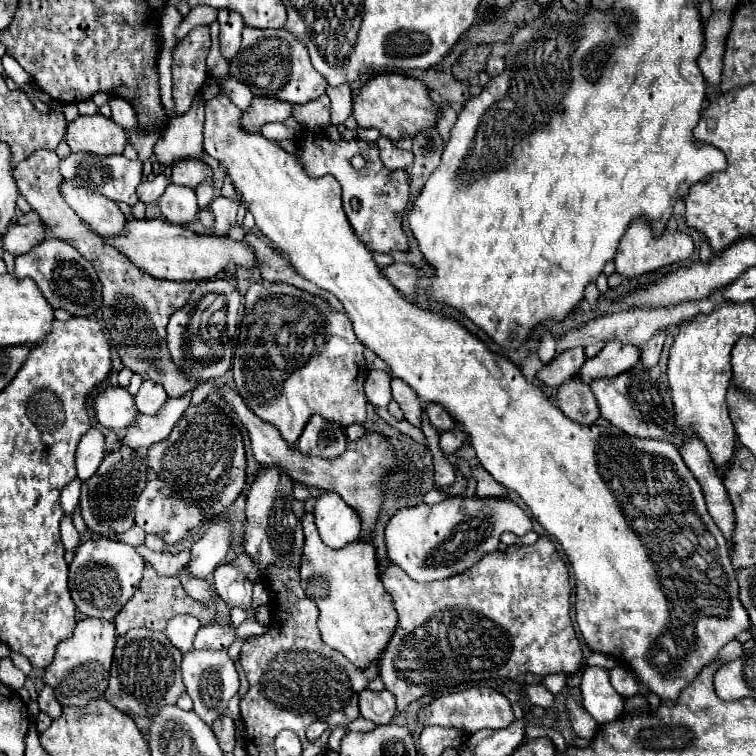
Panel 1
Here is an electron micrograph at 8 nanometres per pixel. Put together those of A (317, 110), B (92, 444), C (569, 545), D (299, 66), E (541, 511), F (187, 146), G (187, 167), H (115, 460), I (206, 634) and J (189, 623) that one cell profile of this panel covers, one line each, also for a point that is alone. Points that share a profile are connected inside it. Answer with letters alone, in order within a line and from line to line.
A
B
C E
D
F
G
H
I
J

